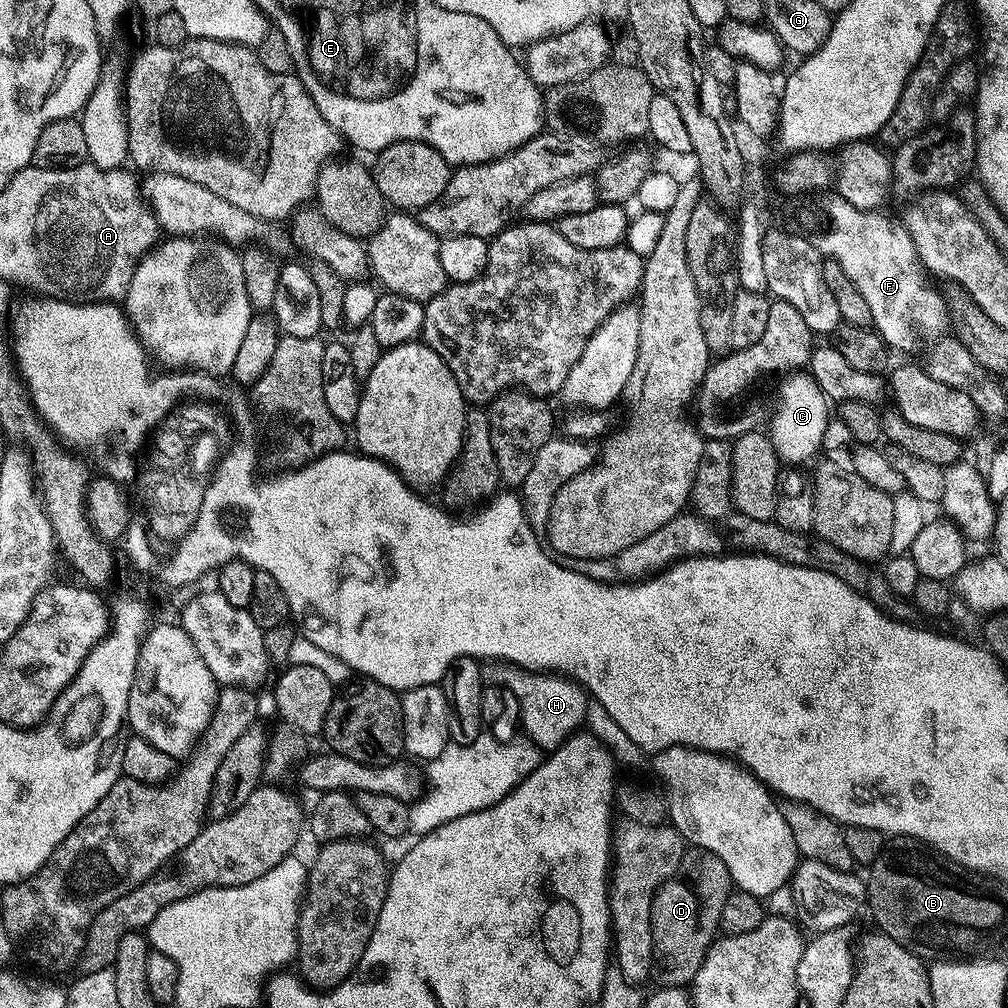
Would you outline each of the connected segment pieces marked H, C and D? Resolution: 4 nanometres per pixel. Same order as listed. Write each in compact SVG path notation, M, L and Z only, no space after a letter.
M532 670L524 674L524 684L515 685L523 731L528 731L527 739L541 750L558 748L585 723L590 705L590 700L584 697L585 689L575 679L560 674L537 674Z
M806 372L790 377L782 386L772 416L768 437L776 456L788 466L801 465L823 447L825 430L830 419L830 402L813 377Z
M689 847L685 851L680 869L670 880L665 880L652 900L652 937L654 938L654 976L660 979L663 987L684 988L691 985L693 978L698 974L702 962L706 958L712 941L717 939L720 932L722 906L726 906L726 898L734 891L734 885L726 862L713 852L704 848Z

